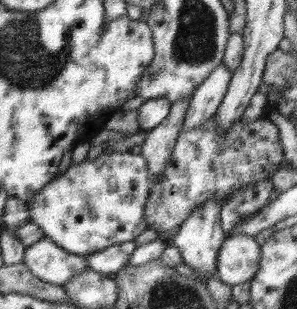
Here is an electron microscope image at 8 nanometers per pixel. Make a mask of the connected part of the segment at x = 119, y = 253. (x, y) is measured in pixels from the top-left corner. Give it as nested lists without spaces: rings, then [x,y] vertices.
[[[133,240],[90,252],[84,256],[84,259],[90,270],[101,274],[116,273],[123,269],[134,250],[136,250],[136,243]]]

